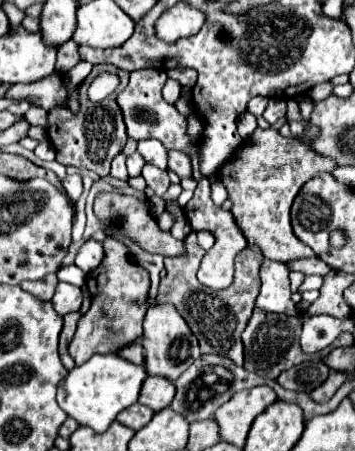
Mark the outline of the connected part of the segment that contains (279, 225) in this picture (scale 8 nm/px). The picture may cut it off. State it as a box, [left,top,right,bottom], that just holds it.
[218,129,338,261]

